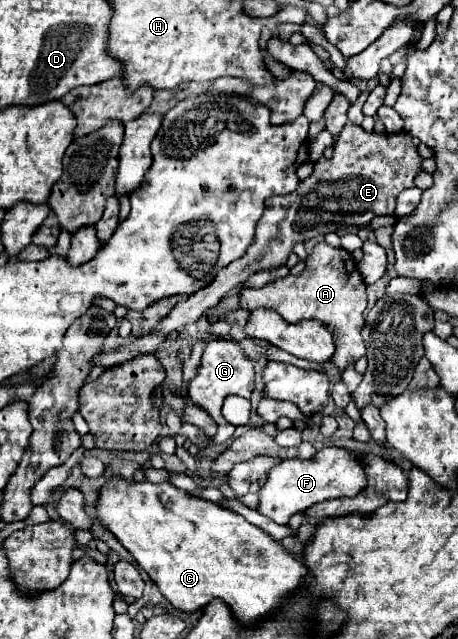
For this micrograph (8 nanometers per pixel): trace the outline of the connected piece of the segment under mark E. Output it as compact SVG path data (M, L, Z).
M346 124L334 144L334 156L330 160L320 158L314 164L312 176L302 180L292 194L274 196L266 200L266 212L258 222L254 244L250 244L250 248L242 258L222 268L212 284L180 300L172 308L172 312L156 324L152 332L128 344L122 344L110 352L102 352L94 356L92 366L114 368L118 364L134 360L136 356L158 352L162 340L170 332L196 322L208 308L214 308L230 290L240 288L250 274L270 266L278 268L286 264L288 254L292 252L294 244L300 240L306 242L318 234L328 234L336 230L336 226L340 224L366 226L366 222L370 222L376 216L394 216L396 198L402 190L414 186L414 176L420 172L420 162L422 158L418 156L410 134L406 132L374 134L374 132L364 132L360 126Z

